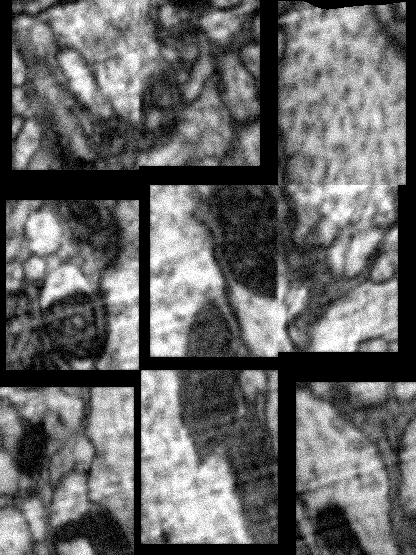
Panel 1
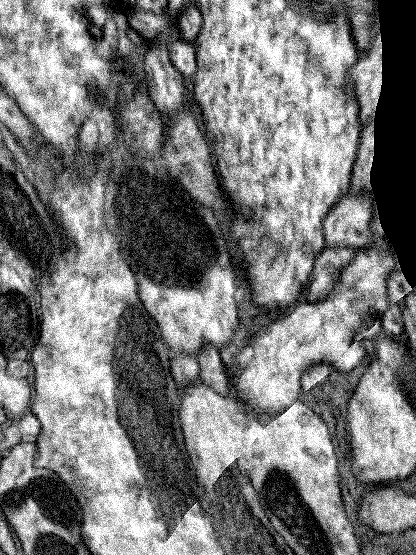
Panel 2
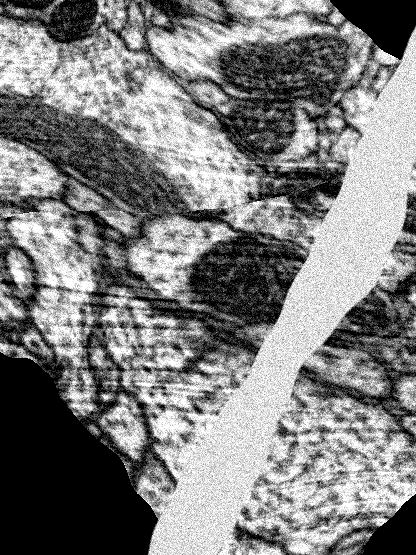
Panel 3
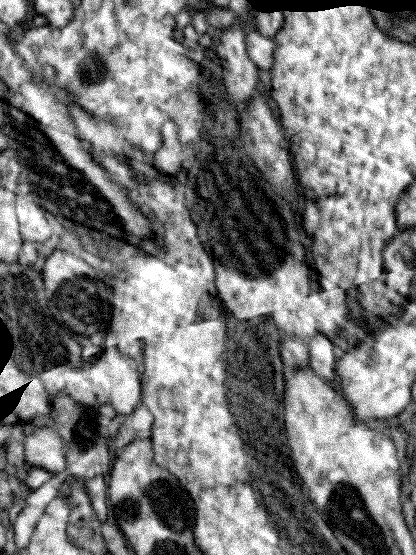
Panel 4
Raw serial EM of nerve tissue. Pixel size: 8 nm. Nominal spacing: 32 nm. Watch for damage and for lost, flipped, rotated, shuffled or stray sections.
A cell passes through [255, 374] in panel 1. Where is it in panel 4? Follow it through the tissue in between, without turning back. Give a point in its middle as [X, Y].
[294, 352]

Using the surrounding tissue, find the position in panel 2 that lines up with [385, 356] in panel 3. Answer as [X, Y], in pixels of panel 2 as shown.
[154, 138]

